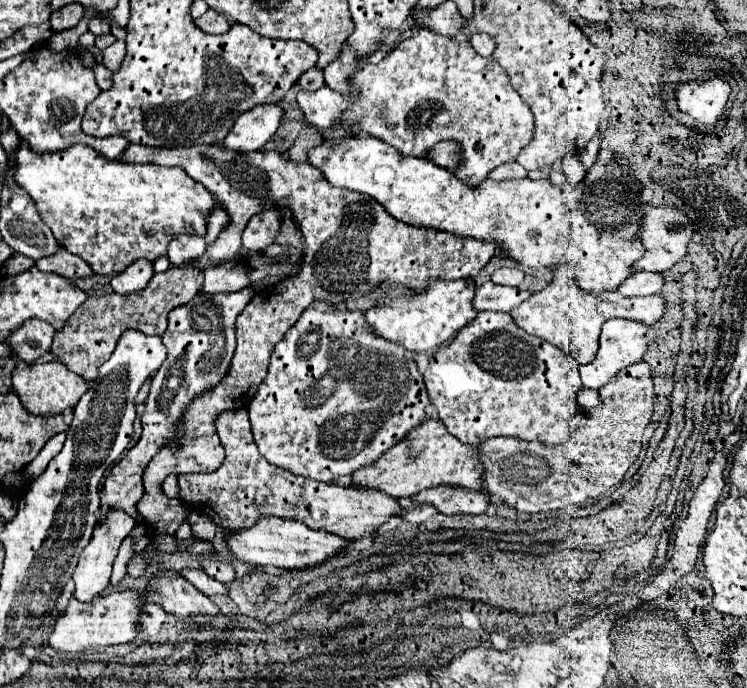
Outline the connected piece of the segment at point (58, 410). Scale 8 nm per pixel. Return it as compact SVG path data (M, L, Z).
M53 360L47 364L29 364L29 366L17 366L13 370L13 388L23 400L23 406L37 414L37 416L49 416L49 414L63 414L67 408L73 408L79 398L87 392L87 384L81 376L71 372L63 362Z

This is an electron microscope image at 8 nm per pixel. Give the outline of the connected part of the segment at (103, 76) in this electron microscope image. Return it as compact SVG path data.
M95 60L95 76L97 76L97 86L101 88L101 90L109 90L111 88L111 84L113 84L113 72L111 70L107 70L99 60Z

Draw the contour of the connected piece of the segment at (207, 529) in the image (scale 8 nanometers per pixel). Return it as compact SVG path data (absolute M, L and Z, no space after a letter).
M191 512L189 518L187 518L187 522L191 524L191 530L197 530L197 536L199 538L211 540L215 536L215 532L217 532L217 524L209 516L205 516L205 514Z

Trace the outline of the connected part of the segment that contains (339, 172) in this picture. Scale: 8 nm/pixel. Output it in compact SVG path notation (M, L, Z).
M345 136L333 142L323 140L321 146L309 150L309 162L323 172L329 184L375 198L393 218L405 224L447 230L463 238L497 240L505 254L531 268L553 268L559 262L567 262L577 274L577 284L589 294L617 290L619 282L631 276L629 266L633 264L633 260L643 256L643 246L639 242L639 220L643 216L643 202L637 194L633 194L629 186L629 174L625 172L627 166L621 166L617 162L595 162L585 180L573 186L573 192L571 184L557 188L549 180L533 182L529 178L509 182L487 180L477 190L473 190L457 180L449 170L439 168L429 160L403 158L393 146L371 136Z

